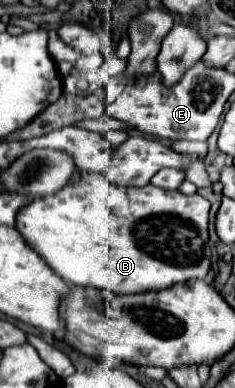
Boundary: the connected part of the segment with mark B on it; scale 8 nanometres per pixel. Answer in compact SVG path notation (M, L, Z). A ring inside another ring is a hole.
M88 173L76 187L64 187L40 203L32 203L32 207L24 207L16 229L24 233L26 243L72 285L106 289L116 295L134 295L164 291L176 283L206 279L210 275L212 251L208 245L208 211L210 203L198 193L184 195L154 185L118 187L104 179L102 173Z

